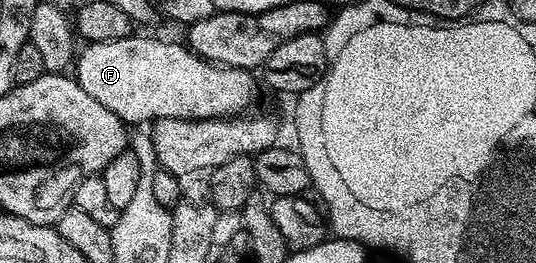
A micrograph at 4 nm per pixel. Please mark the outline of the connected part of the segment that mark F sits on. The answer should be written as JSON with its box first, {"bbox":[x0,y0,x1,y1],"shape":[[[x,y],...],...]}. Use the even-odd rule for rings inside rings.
{"bbox":[73,33,255,125],"shape":[[[132,33],[121,41],[87,43],[84,51],[82,48],[78,52],[73,75],[89,97],[101,101],[105,109],[117,113],[117,117],[128,125],[147,125],[157,119],[214,119],[244,114],[255,99],[255,79],[251,76],[254,74],[246,67],[220,67],[210,63],[179,43],[146,39],[139,33]]]}

